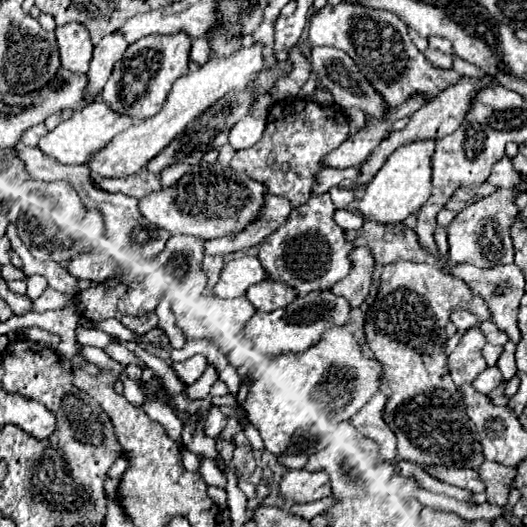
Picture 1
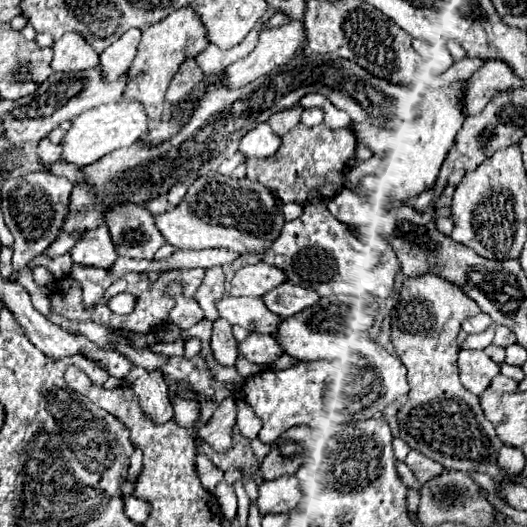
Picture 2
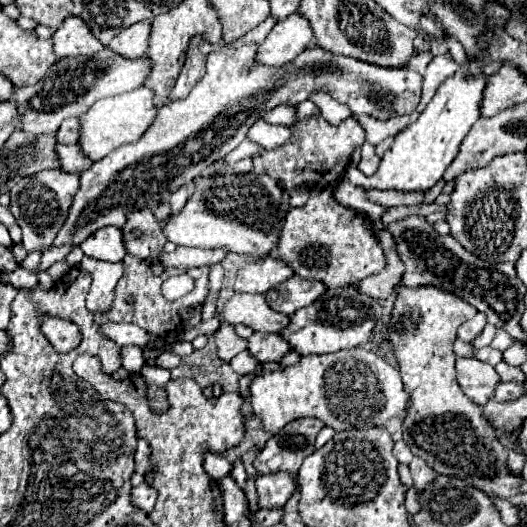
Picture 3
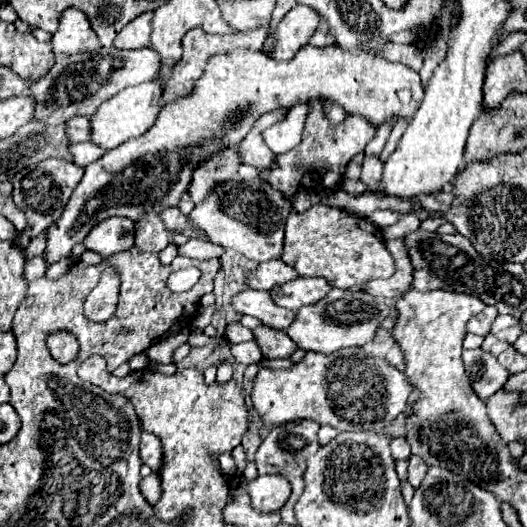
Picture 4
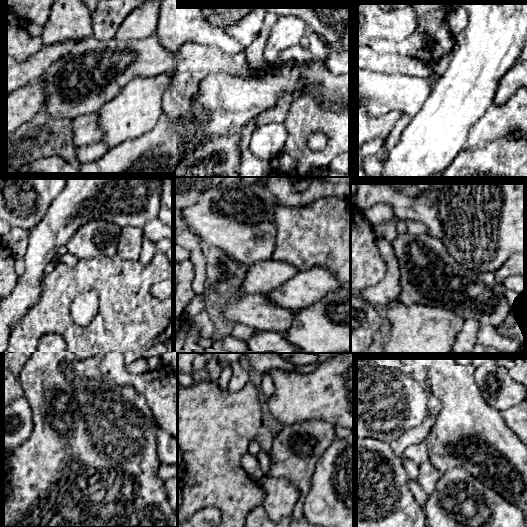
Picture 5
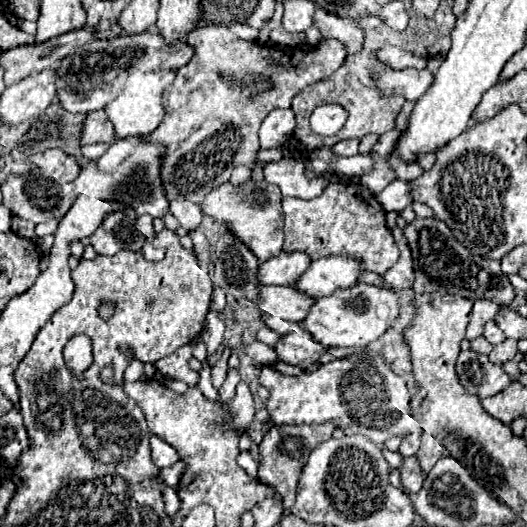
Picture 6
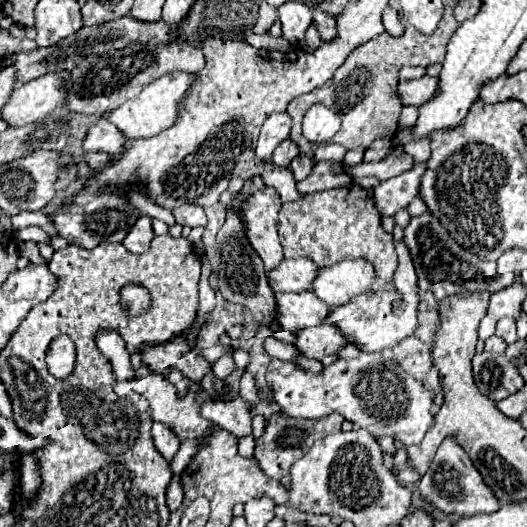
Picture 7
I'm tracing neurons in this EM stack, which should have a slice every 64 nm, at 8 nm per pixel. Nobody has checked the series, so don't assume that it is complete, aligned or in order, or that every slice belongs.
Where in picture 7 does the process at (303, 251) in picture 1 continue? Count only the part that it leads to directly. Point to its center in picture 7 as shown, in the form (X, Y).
(334, 225)

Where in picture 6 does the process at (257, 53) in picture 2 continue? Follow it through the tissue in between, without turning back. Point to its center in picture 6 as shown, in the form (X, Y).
(298, 15)

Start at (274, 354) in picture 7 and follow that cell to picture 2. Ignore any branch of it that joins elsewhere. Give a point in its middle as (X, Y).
(225, 346)

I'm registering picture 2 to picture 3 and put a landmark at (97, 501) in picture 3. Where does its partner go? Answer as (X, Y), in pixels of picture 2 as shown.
(95, 507)

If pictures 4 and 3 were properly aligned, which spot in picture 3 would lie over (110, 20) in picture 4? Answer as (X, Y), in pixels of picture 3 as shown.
(111, 19)

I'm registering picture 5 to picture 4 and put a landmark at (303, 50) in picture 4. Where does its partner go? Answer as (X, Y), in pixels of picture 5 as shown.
(285, 63)

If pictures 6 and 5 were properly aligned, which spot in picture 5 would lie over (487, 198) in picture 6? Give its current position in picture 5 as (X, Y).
(479, 212)

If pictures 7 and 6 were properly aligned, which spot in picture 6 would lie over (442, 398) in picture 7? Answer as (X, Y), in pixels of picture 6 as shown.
(427, 395)

